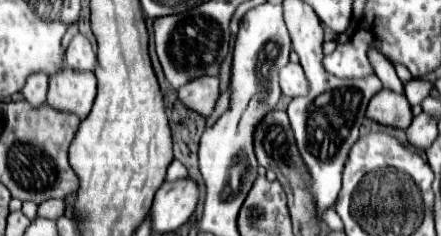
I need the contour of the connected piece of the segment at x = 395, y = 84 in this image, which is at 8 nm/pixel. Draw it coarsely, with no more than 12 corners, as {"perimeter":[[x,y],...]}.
{"perimeter":[[372,51],[370,61],[386,89],[404,93],[394,67]]}

